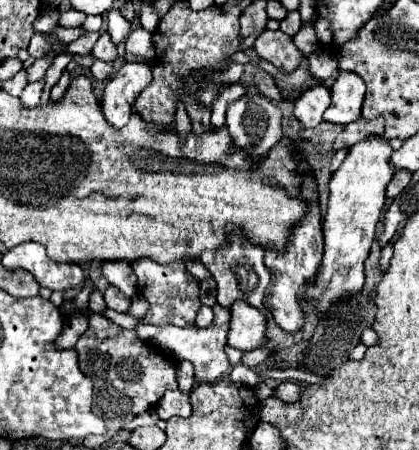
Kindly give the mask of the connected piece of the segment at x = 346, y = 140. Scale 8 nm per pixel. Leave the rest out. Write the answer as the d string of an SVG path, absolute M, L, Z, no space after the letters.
M359 119L355 123L349 123L349 127L345 127L341 131L341 135L337 135L337 139L333 143L333 151L349 149L355 143L359 143L359 141L363 141L367 137L375 137L375 135L383 135L383 123L381 123L381 119L373 119L373 121Z

